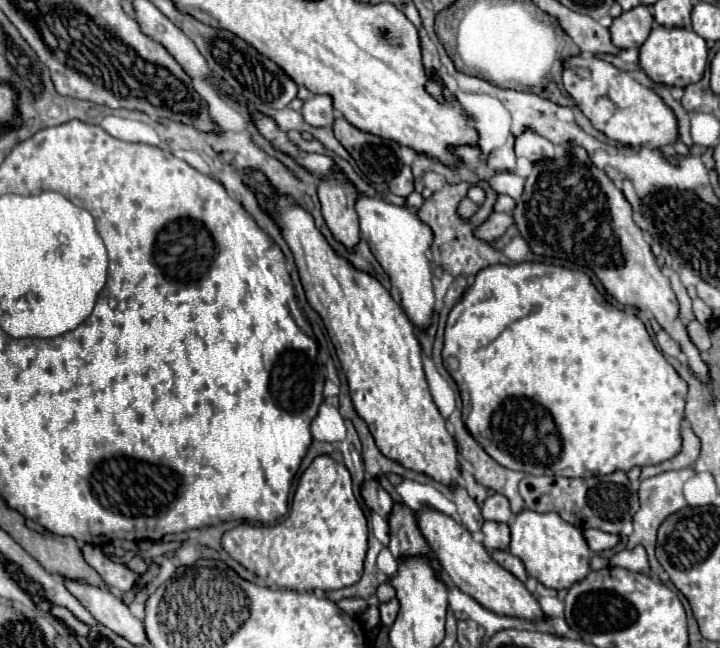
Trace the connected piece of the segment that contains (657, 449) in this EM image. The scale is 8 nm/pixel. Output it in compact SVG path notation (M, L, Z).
M521 262L521 264L495 264L477 272L475 282L463 292L461 300L451 308L445 326L445 348L443 366L453 376L461 400L463 400L463 422L473 438L487 450L487 454L509 470L525 474L563 474L589 478L595 474L611 474L615 470L629 472L633 466L659 464L673 458L679 452L679 426L685 410L687 384L679 378L667 358L655 348L645 324L623 310L609 304L603 294L597 292L591 278L579 270L569 270L555 264Z

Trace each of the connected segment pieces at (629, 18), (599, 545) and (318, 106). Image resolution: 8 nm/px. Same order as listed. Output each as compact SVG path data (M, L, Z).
M637 6L629 12L623 12L611 24L611 40L617 48L639 48L653 26L653 16L647 6Z
M583 530L583 536L587 540L587 546L593 552L603 552L607 548L613 548L619 542L619 536L613 534L603 534L601 530Z
M311 96L303 102L301 108L303 120L311 126L331 126L333 124L333 106L327 96Z

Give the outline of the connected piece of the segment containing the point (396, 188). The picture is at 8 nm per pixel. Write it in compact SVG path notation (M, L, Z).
M403 166L401 168L401 172L389 182L389 190L393 192L393 194L397 194L397 196L407 196L407 194L411 194L413 192L413 174L411 174L411 168L409 166Z

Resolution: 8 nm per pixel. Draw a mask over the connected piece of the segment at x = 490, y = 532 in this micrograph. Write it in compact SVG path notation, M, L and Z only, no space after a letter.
M485 522L483 534L483 544L489 550L505 550L509 546L509 526L505 522Z

